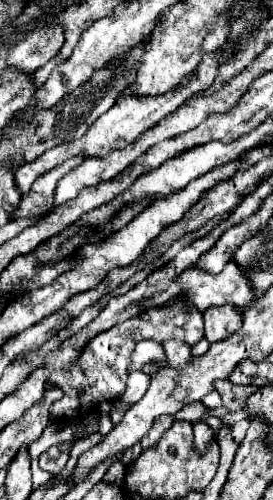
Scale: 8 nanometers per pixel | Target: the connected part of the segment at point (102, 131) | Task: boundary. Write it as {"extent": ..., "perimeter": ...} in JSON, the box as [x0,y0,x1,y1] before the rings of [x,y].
{"extent":[16,52,220,194],"perimeter":[[[206,52],[206,54],[202,54],[202,60],[200,60],[200,64],[196,66],[192,78],[188,78],[184,84],[174,86],[174,90],[168,90],[168,94],[156,94],[156,96],[136,96],[136,94],[130,94],[130,96],[122,96],[122,100],[118,100],[102,118],[98,118],[98,122],[92,122],[90,130],[88,130],[82,138],[78,138],[78,140],[74,140],[74,142],[64,142],[62,146],[54,146],[54,148],[46,150],[46,152],[44,152],[40,158],[36,158],[34,162],[28,162],[28,164],[20,166],[18,172],[16,172],[16,184],[18,184],[20,192],[26,194],[26,192],[30,190],[32,182],[34,182],[38,176],[42,176],[44,172],[56,168],[58,164],[62,164],[62,162],[68,160],[68,158],[74,158],[74,156],[78,156],[78,154],[84,154],[86,158],[88,158],[88,156],[96,156],[96,154],[102,156],[102,154],[108,154],[108,152],[112,152],[112,150],[124,148],[124,146],[128,146],[130,142],[134,142],[134,138],[138,138],[142,132],[150,130],[160,118],[164,118],[166,114],[174,112],[178,106],[182,106],[190,96],[194,96],[194,94],[206,90],[206,88],[214,82],[214,78],[216,78],[216,74],[218,74],[218,66],[220,66],[220,64],[218,64],[218,58],[220,58],[218,52]]]}

